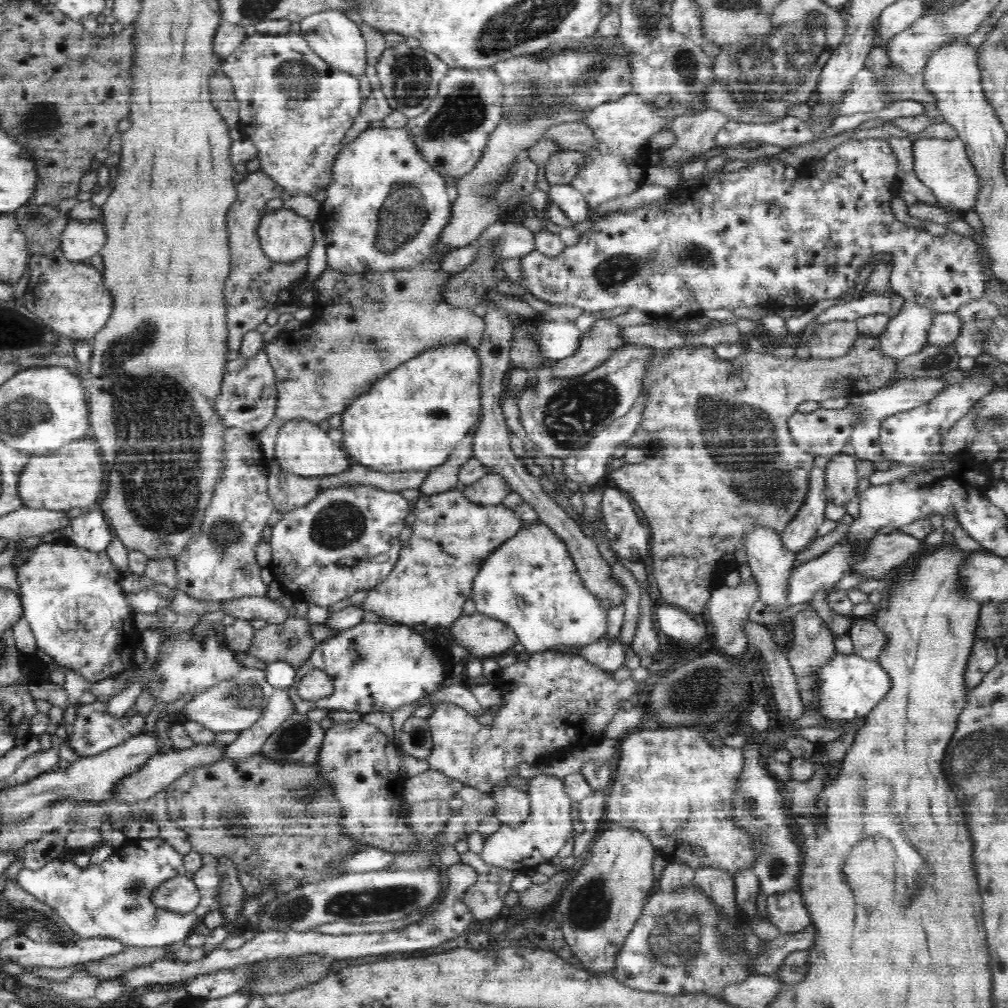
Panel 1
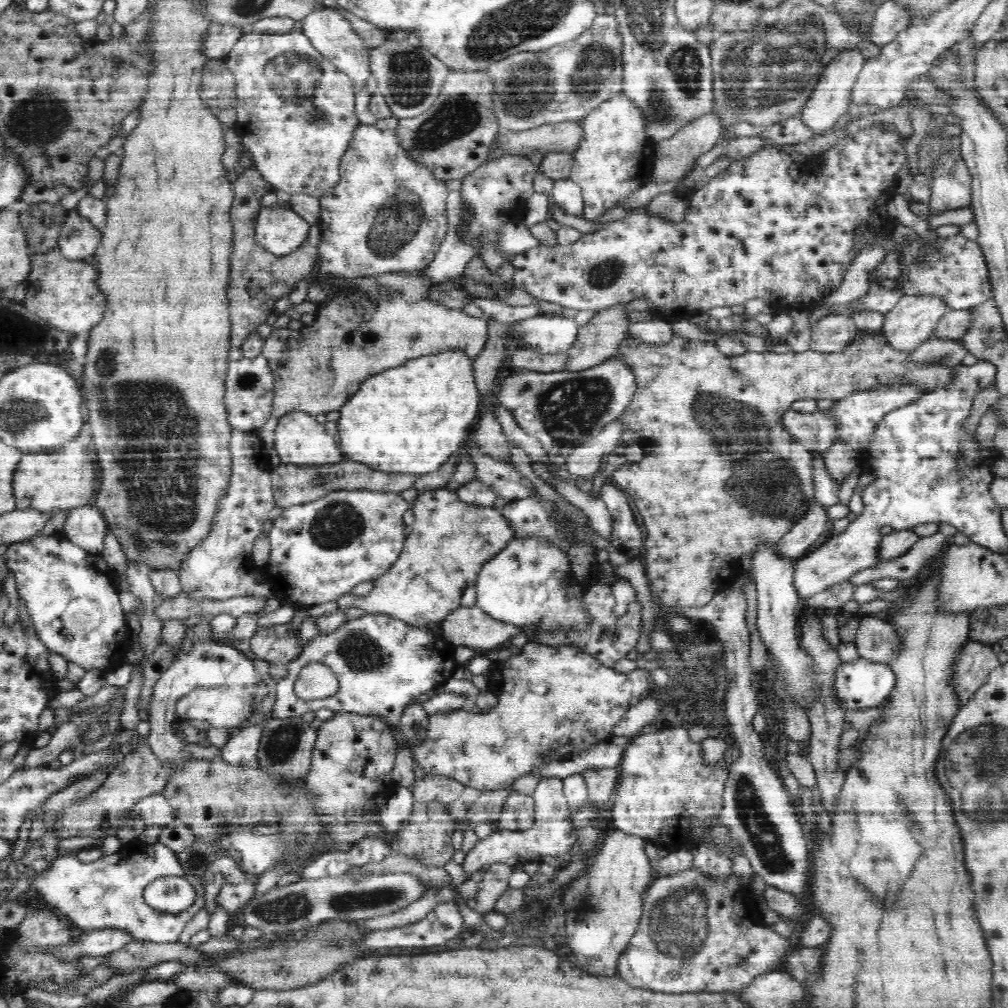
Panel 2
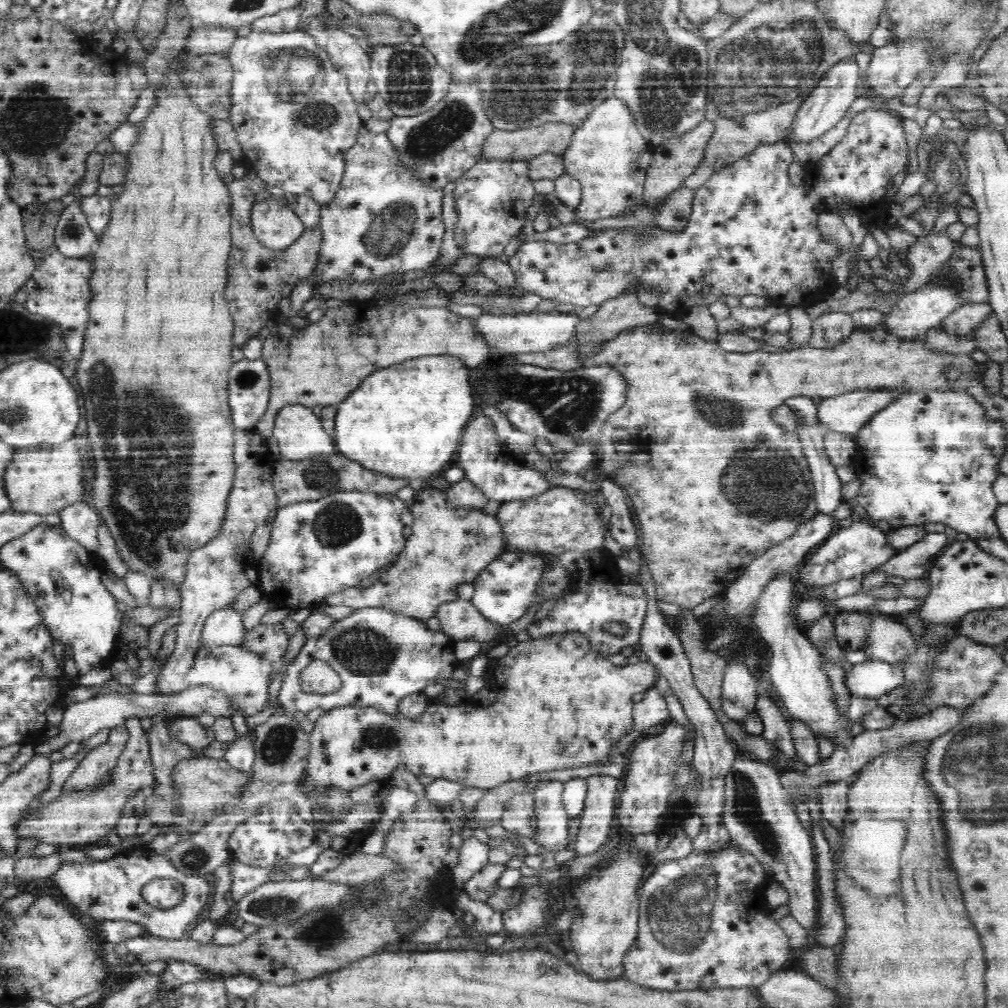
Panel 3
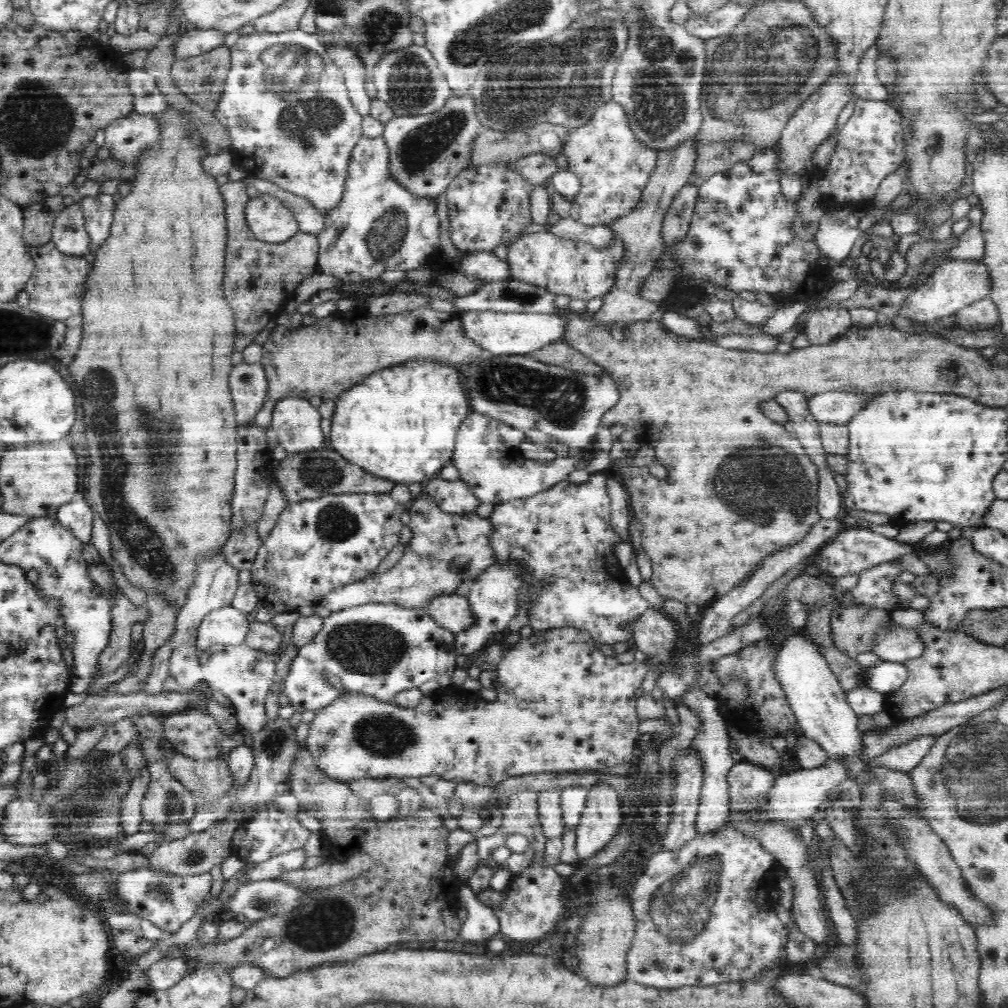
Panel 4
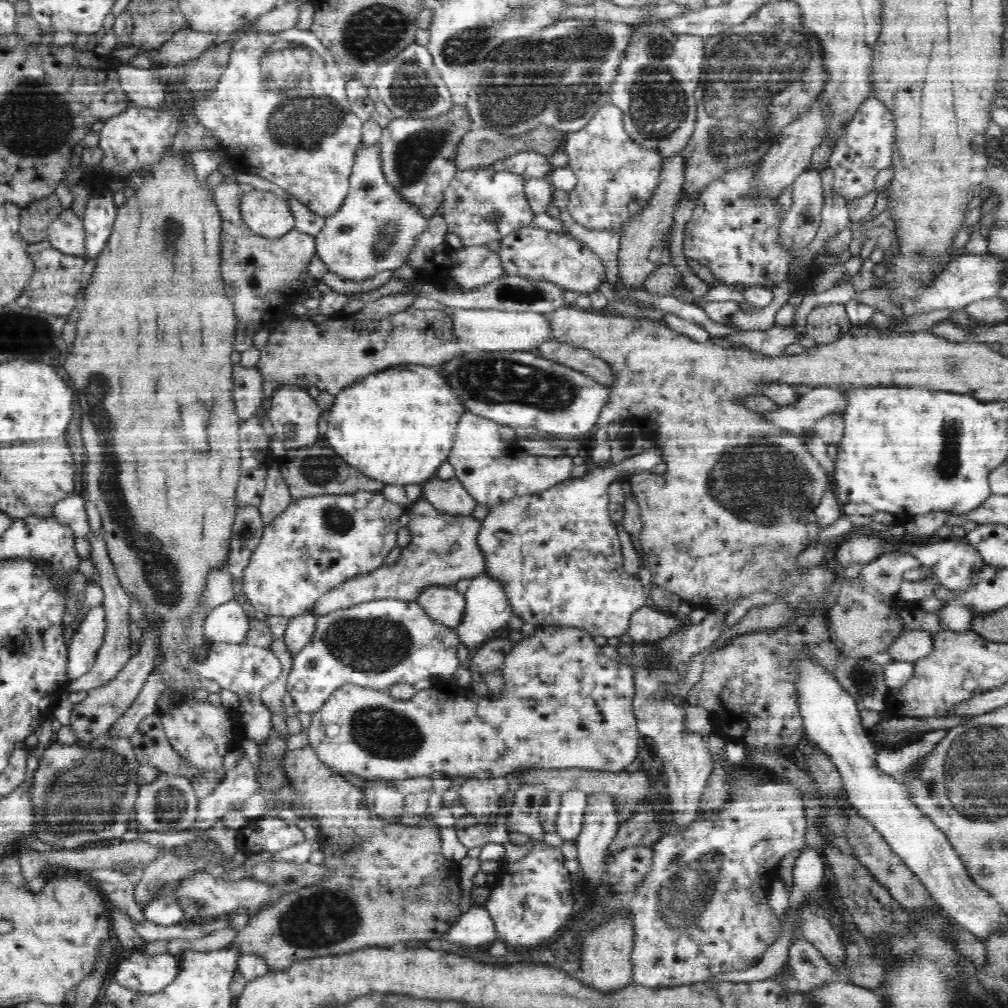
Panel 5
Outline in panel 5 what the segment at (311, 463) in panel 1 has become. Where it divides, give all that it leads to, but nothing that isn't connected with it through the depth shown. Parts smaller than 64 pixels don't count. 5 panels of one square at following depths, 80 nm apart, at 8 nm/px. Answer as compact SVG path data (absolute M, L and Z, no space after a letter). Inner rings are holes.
M282 386L271 396L266 412L275 428L275 436L284 443L286 449L314 446L318 440L318 418L322 411L306 389L296 386Z

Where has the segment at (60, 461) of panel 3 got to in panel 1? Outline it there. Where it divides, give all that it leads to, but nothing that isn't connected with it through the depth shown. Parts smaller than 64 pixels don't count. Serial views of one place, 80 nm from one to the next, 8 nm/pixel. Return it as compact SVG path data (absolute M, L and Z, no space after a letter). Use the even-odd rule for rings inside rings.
M82 438L65 444L49 455L29 455L29 463L18 480L18 495L22 506L44 508L46 510L66 511L74 508L84 509L94 504L104 492L106 470L102 468L100 446L94 440Z

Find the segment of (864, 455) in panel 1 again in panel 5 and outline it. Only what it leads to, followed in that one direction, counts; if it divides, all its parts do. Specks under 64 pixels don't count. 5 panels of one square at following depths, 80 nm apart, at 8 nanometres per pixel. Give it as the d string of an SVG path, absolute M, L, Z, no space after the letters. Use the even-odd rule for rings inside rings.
M830 387L811 388L791 405L777 405L777 409L759 413L783 433L801 435L814 427L822 416L833 412L843 414L847 402L840 389Z

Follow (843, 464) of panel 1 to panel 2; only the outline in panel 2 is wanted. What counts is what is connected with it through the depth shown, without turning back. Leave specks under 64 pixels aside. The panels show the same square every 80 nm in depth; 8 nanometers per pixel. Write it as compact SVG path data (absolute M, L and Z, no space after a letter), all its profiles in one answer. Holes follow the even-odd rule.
M840 439L835 440L829 446L827 452L822 455L827 472L839 484L839 487L849 477L849 474L854 471L859 461L859 453Z

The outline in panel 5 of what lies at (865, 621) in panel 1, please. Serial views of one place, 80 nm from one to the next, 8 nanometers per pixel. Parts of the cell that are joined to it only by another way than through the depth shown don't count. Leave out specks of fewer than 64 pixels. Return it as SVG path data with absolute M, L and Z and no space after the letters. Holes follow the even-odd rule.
M904 630L886 650L896 661L913 662L926 658L932 651L932 638L930 631Z

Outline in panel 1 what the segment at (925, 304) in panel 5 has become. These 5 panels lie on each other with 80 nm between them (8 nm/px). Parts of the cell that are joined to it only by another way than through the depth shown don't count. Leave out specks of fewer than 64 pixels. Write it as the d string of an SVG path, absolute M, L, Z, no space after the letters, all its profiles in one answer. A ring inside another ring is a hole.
M912 301L903 304L895 317L889 317L886 330L877 336L882 353L896 362L926 345L928 328L937 315L930 307Z

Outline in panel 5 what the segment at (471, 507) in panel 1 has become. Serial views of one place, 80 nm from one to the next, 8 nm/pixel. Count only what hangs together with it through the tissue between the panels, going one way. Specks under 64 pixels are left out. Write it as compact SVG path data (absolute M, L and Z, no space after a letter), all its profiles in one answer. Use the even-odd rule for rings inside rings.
M417 500L408 516L407 528L412 534L412 541L401 550L399 560L391 566L382 565L369 574L345 580L341 585L329 590L313 605L313 615L319 617L370 600L390 599L416 603L418 594L426 587L452 587L458 580L472 579L485 572L485 553L478 547L482 522L471 515L440 513L426 500Z

